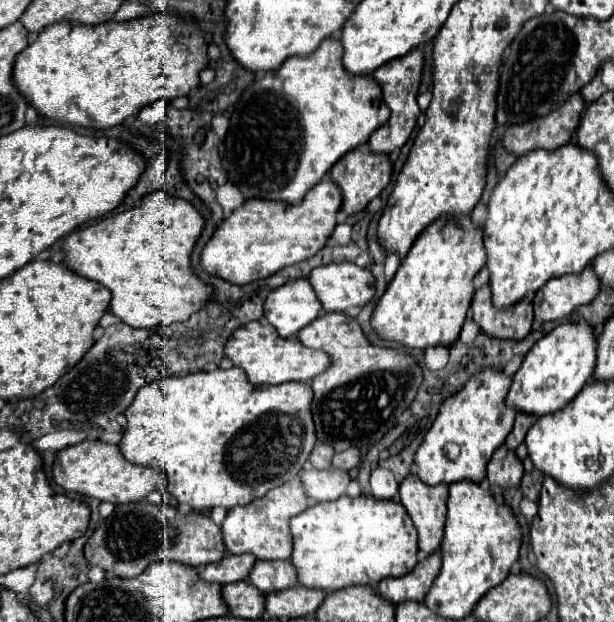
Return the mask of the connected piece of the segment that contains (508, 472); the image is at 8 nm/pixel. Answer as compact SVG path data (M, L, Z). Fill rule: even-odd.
M500 445L490 463L488 463L488 483L492 487L514 487L520 485L520 479L524 475L522 461L516 457L516 451L506 449L506 445Z

